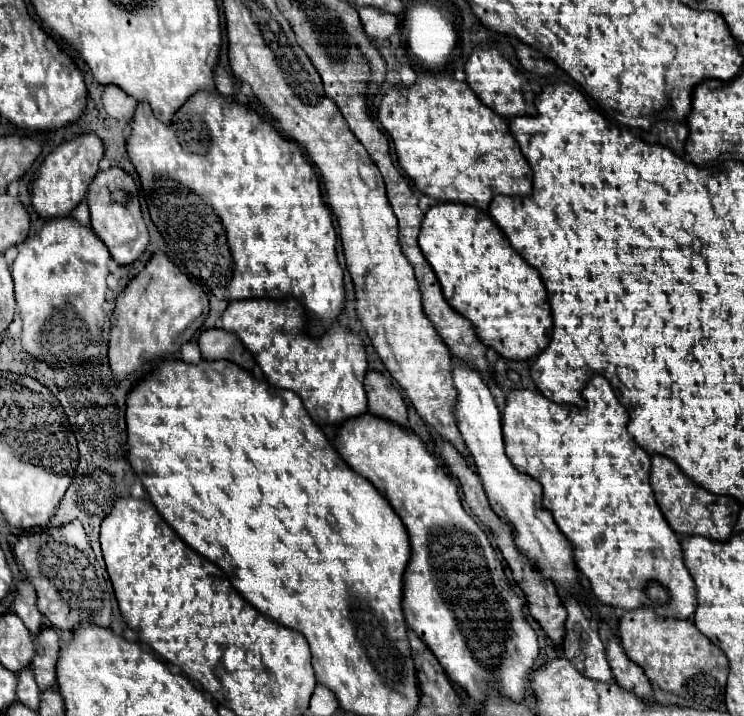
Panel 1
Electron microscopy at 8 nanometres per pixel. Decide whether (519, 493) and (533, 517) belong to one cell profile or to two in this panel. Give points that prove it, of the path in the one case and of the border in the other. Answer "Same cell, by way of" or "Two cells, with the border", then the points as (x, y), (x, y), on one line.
Same cell, by way of (525, 508)

